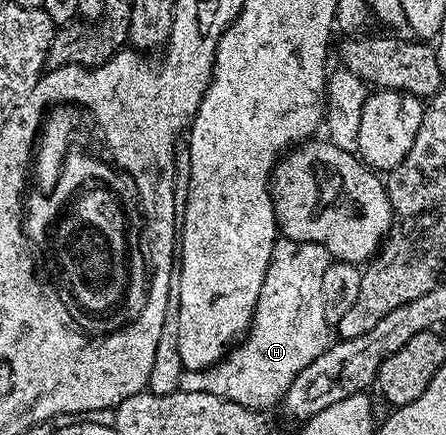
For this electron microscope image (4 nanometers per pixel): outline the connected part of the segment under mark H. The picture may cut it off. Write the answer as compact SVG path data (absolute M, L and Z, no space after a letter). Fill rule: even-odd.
M279 238L272 249L272 262L268 265L264 285L260 285L260 297L254 306L249 331L214 366L204 371L184 369L178 381L179 390L212 393L257 411L277 406L292 381L326 351L331 342L323 297L324 273L331 262L324 245Z

